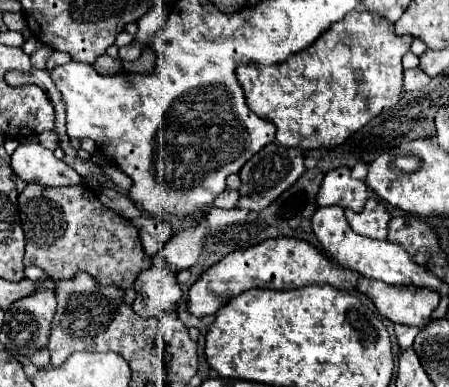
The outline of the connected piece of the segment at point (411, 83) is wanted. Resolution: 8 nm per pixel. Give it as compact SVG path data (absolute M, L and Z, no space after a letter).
M408 69L408 71L404 71L404 89L406 91L422 89L428 83L430 83L430 77L422 69Z

